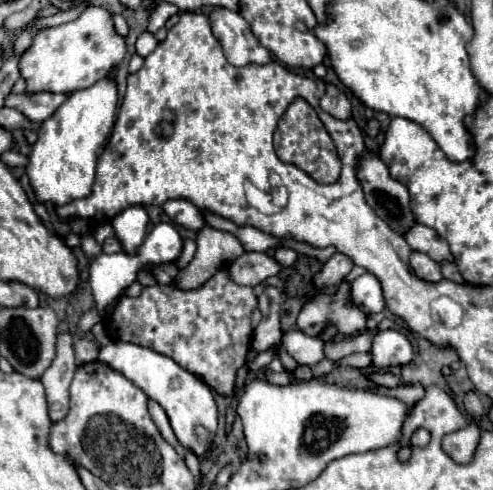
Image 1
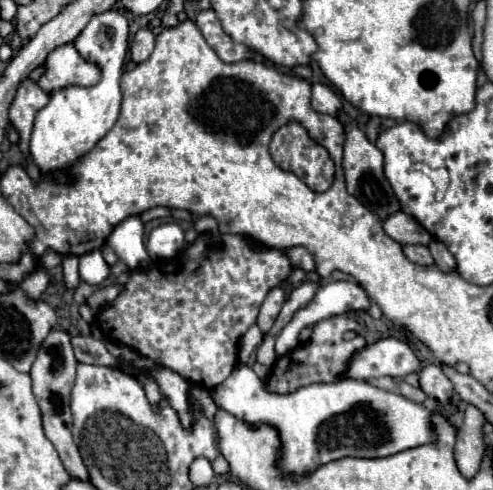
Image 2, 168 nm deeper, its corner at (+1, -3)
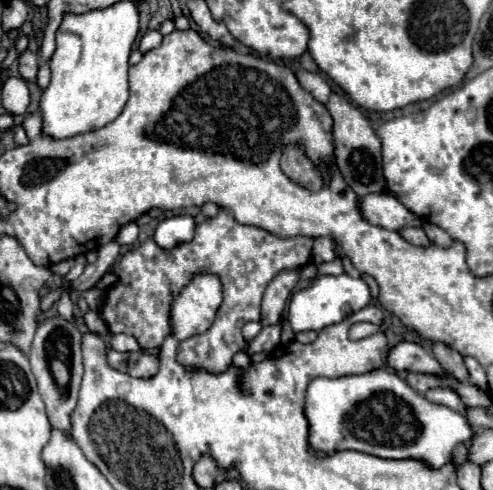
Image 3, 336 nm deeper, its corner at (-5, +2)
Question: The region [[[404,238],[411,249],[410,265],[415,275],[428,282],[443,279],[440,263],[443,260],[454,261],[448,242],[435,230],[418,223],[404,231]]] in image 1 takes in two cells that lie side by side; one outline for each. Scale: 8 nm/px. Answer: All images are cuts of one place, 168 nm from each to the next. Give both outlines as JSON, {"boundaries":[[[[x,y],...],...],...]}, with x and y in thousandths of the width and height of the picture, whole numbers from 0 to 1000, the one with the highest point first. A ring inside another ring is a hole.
{"boundaries":[[[[842,455],[830,469],[819,471],[819,486],[836,512],[860,514],[886,537],[899,531],[921,533],[909,494],[868,461]]],[[[832,512],[832,541],[842,561],[868,576],[890,576],[901,563],[895,559],[892,537],[882,535],[860,514]]]]}

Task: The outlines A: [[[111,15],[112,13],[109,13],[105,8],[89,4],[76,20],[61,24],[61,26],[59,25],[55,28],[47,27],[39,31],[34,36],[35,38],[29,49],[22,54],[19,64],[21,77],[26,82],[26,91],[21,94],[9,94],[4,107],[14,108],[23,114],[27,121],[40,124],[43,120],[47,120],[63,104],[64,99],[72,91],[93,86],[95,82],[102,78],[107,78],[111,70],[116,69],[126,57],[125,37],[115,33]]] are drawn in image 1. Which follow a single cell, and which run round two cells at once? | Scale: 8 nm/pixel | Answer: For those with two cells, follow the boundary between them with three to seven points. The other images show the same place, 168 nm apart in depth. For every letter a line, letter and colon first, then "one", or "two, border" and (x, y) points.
A: two, border (26, 92), (53, 91), (66, 95)

